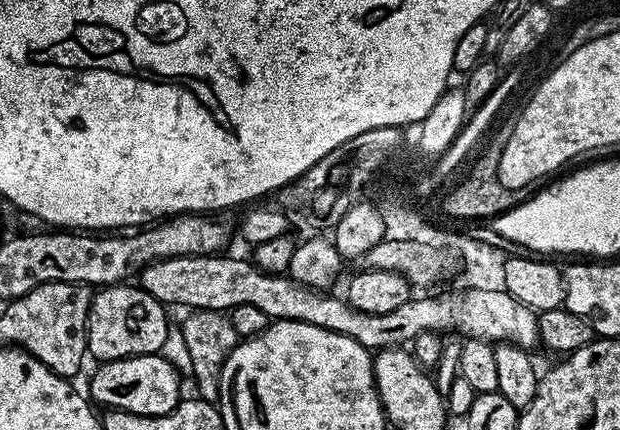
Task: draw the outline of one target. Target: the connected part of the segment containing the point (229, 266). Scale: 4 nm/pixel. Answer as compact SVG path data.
M224 253L219 254L192 254L191 256L179 256L178 258L164 258L158 262L152 262L146 270L139 275L139 285L155 300L159 300L166 307L189 306L190 311L195 310L220 310L231 312L236 306L250 306L259 308L271 320L291 320L292 322L306 322L315 324L319 328L327 328L331 332L339 332L343 336L351 336L363 348L370 352L379 350L391 350L394 348L408 347L419 335L442 332L441 330L454 330L465 338L481 338L484 342L500 344L509 342L512 346L518 346L521 350L532 351L540 343L539 324L537 323L538 311L527 308L515 296L507 291L479 291L472 288L466 289L466 294L441 294L438 298L410 297L407 304L394 308L392 312L372 314L371 312L359 312L344 297L336 298L333 292L312 290L295 281L294 278L280 274L266 274L260 266L249 262L245 258L225 258Z

